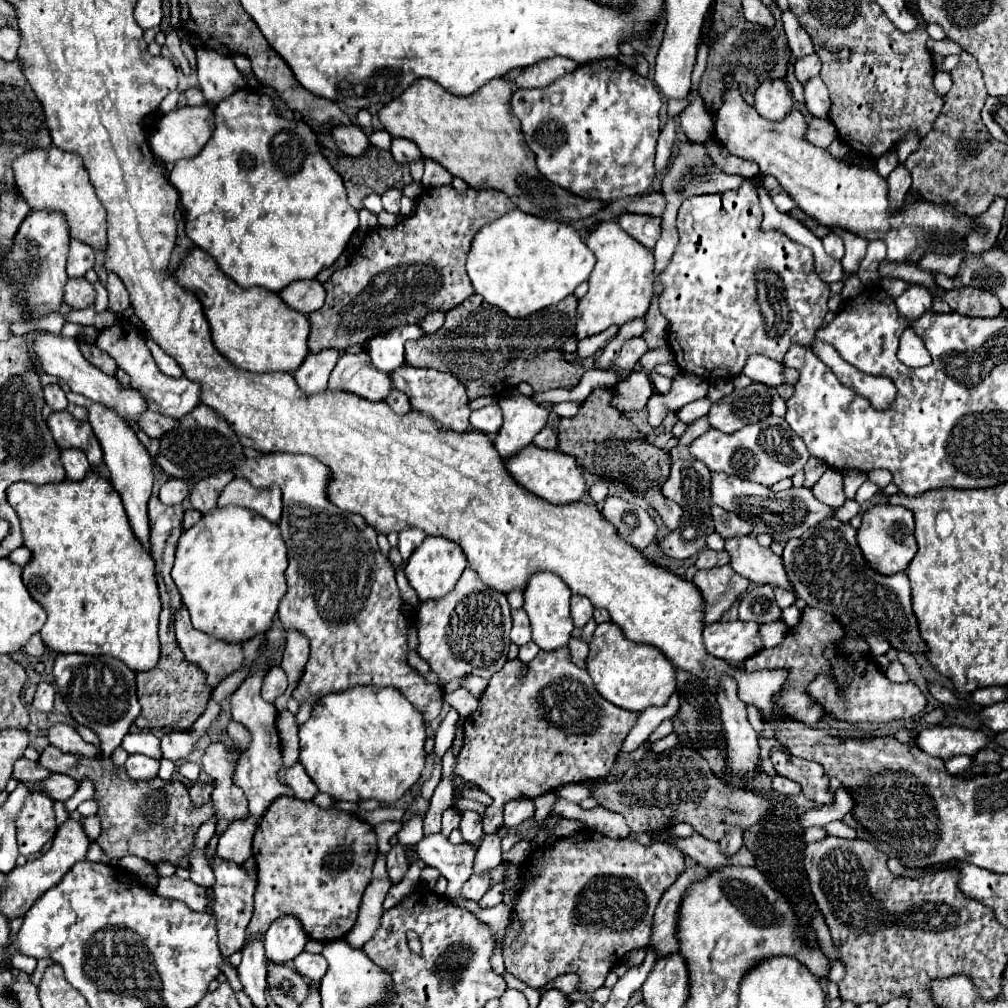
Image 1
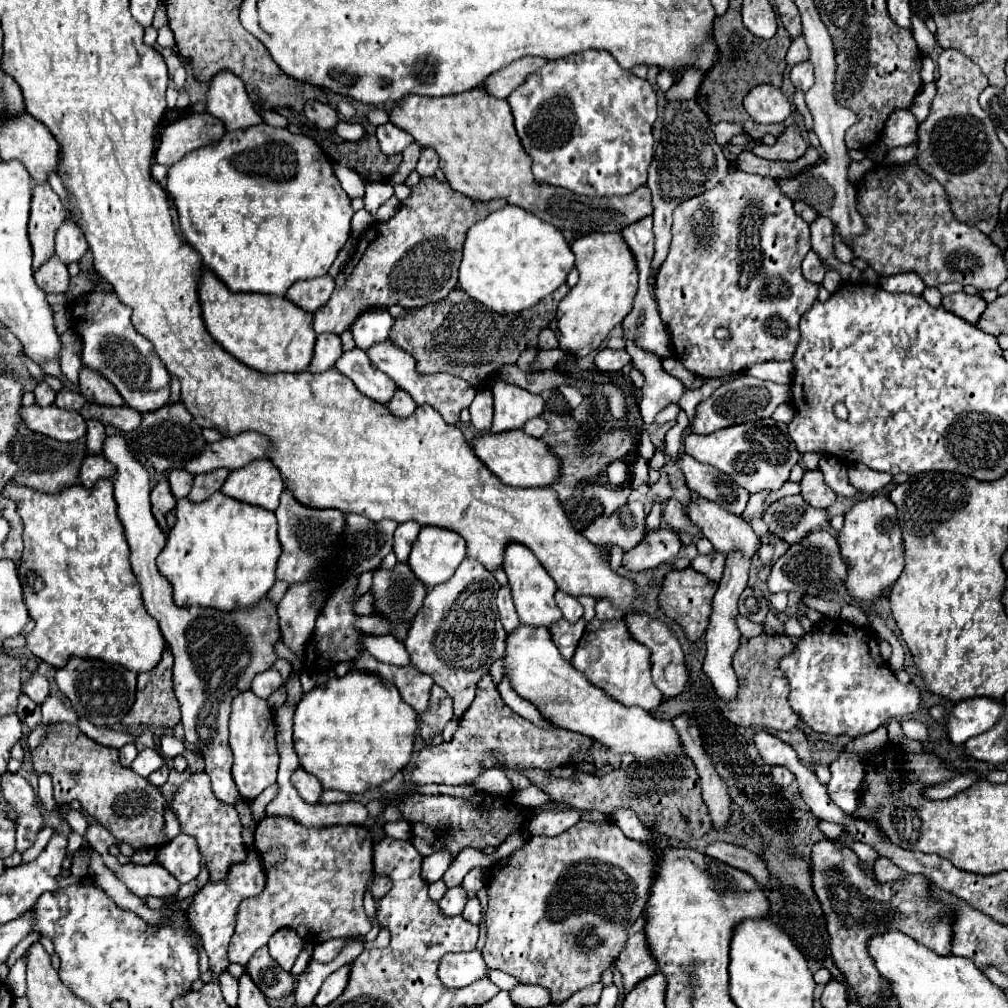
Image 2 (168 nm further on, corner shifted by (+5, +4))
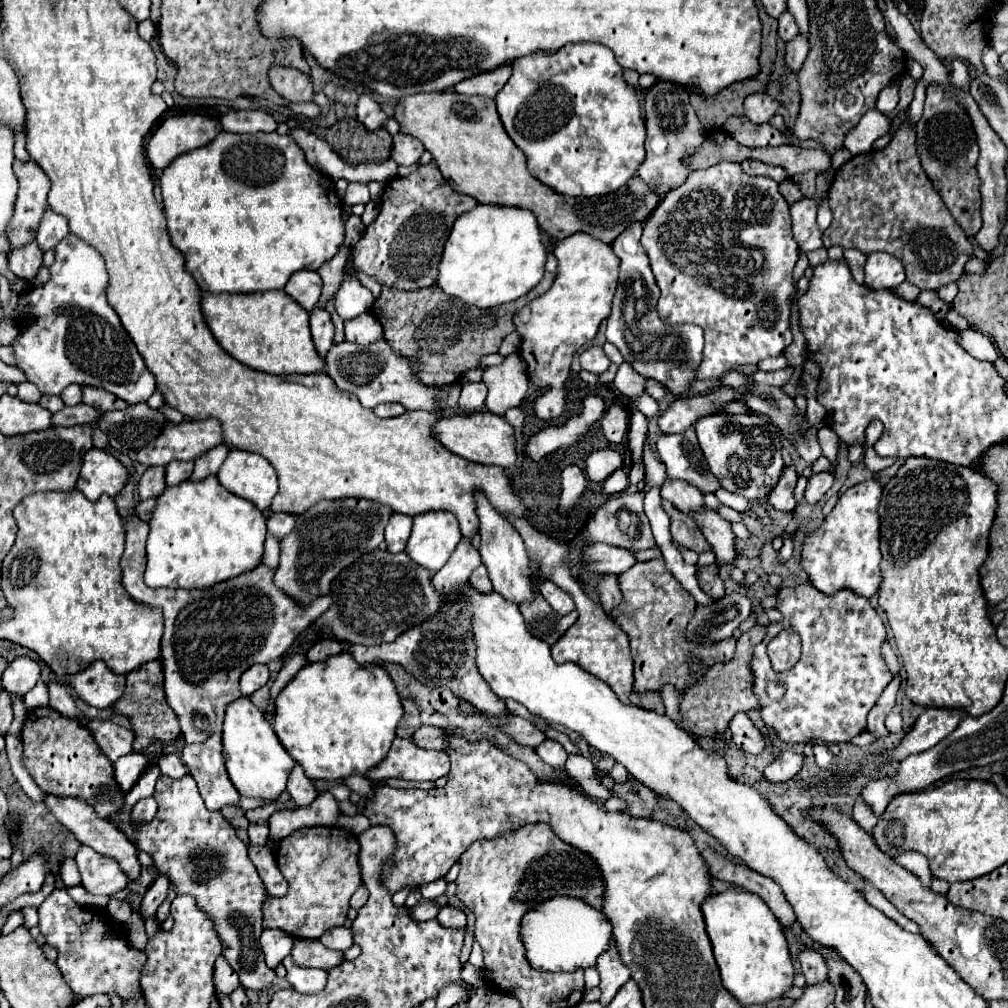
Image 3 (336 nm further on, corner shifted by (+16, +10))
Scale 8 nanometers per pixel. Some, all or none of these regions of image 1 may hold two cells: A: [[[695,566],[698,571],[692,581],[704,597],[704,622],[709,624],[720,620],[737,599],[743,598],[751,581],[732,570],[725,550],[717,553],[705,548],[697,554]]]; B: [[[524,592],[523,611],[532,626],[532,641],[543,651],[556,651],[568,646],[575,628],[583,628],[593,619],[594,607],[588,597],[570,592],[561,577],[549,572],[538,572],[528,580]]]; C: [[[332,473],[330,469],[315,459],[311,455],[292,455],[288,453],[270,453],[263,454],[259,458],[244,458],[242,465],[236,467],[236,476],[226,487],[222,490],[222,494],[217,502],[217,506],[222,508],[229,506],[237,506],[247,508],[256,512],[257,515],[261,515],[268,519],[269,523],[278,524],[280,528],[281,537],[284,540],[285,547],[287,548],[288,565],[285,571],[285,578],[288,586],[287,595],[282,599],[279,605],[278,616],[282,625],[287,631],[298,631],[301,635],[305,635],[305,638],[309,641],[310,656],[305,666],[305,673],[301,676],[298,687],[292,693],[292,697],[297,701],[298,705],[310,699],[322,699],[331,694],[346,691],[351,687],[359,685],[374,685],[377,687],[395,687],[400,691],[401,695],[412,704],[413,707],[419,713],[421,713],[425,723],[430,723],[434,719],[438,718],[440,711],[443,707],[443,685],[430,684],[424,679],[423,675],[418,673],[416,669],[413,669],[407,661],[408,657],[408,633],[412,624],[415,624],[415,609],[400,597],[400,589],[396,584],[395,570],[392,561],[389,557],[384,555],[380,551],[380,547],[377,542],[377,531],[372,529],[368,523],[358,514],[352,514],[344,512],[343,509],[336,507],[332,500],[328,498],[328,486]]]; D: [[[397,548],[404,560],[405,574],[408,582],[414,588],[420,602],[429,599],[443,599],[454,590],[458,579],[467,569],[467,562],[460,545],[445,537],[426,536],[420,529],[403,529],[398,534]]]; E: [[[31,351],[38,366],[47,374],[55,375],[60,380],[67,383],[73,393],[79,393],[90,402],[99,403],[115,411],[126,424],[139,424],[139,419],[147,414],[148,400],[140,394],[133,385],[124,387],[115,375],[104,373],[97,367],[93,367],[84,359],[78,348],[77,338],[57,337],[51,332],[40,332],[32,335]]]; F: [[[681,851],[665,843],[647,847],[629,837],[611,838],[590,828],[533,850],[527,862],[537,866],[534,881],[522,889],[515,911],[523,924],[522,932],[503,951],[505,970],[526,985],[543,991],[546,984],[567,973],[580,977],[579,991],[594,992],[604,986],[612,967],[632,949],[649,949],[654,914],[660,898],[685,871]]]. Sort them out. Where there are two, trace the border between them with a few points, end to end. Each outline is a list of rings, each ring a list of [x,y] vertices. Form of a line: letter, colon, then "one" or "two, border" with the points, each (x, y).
A: two, border (728, 564), (713, 567), (698, 570)
B: two, border (573, 594), (570, 597), (569, 607), (572, 624), (575, 627)
C: two, border (236, 475), (243, 476), (259, 488), (274, 485), (279, 489), (282, 507), (278, 523)
D: two, border (426, 536), (415, 549), (405, 562)
E: one
F: one

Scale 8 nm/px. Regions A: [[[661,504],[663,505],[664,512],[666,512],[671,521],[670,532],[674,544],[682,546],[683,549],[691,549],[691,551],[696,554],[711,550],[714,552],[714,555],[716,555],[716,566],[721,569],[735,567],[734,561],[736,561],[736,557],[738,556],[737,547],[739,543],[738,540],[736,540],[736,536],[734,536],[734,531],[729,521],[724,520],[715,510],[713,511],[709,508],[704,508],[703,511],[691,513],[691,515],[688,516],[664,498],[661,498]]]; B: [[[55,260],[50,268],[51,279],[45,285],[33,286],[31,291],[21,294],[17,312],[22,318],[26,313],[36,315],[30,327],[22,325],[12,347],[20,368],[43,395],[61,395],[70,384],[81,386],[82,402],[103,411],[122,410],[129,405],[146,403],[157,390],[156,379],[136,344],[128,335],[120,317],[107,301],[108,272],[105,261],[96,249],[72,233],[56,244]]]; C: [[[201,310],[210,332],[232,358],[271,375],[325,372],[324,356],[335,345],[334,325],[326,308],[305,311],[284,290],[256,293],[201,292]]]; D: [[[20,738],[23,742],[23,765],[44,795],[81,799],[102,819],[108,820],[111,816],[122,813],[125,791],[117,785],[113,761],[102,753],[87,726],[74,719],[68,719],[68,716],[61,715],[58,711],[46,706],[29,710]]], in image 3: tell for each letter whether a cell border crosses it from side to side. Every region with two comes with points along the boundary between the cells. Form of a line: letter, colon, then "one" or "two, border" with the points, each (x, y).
A: two, border (688, 516), (695, 521), (711, 549)
B: two, border (81, 386), (91, 385), (103, 388), (129, 404)
C: two, border (309, 312), (308, 325), (311, 341), (315, 350), (323, 358)
D: one

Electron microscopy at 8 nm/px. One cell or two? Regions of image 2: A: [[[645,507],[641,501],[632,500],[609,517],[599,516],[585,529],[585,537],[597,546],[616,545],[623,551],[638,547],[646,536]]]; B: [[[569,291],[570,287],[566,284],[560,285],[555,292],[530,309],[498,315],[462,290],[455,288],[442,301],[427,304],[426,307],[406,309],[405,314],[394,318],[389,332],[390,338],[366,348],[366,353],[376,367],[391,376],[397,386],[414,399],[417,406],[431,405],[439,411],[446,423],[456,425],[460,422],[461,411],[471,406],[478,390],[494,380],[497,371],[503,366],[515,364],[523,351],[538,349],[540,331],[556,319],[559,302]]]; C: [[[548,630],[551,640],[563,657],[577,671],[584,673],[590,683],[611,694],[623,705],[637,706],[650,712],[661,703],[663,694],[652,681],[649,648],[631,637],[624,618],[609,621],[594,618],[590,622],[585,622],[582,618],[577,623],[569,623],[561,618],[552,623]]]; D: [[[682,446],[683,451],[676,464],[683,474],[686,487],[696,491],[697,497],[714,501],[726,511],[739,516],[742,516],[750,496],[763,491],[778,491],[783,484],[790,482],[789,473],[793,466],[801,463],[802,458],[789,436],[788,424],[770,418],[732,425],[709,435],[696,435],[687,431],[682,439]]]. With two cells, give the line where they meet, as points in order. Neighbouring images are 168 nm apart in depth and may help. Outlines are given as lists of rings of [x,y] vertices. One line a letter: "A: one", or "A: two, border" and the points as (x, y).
A: one
B: two, border (390, 337), (414, 359), (419, 373), (426, 375), (448, 372), (478, 389)
C: two, border (588, 622), (578, 641), (570, 660)
D: two, border (683, 451), (693, 455), (701, 462), (707, 462), (718, 468), (750, 495)

